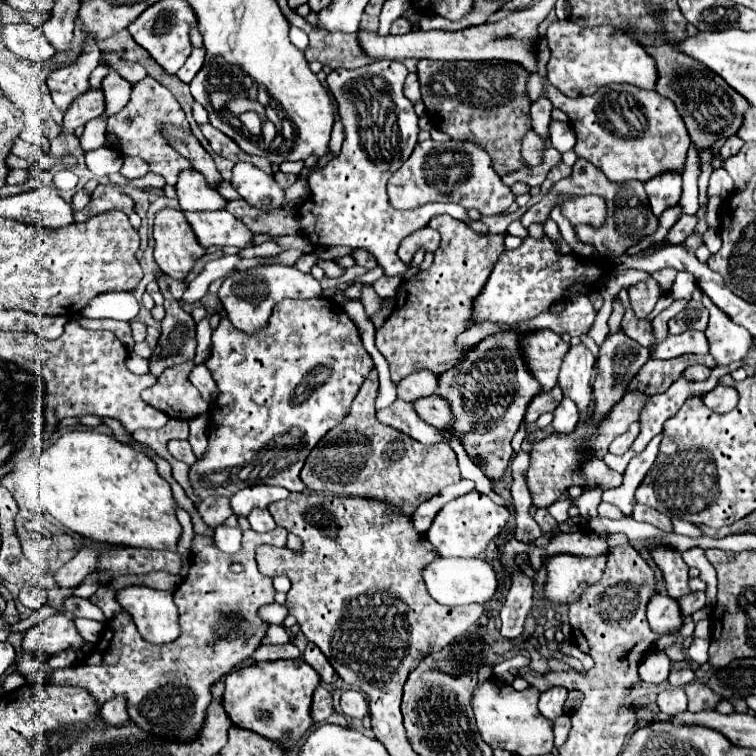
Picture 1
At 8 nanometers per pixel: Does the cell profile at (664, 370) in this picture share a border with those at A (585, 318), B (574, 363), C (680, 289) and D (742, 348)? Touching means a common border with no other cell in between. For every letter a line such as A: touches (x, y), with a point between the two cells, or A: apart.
A: apart
B: apart
C: apart
D: touches (713, 358)

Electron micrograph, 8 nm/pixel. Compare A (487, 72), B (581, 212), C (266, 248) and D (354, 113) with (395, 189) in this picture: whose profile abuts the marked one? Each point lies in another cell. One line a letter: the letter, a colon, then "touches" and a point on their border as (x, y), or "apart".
A: touches (485, 150)
B: apart
C: apart
D: touches (418, 206)

